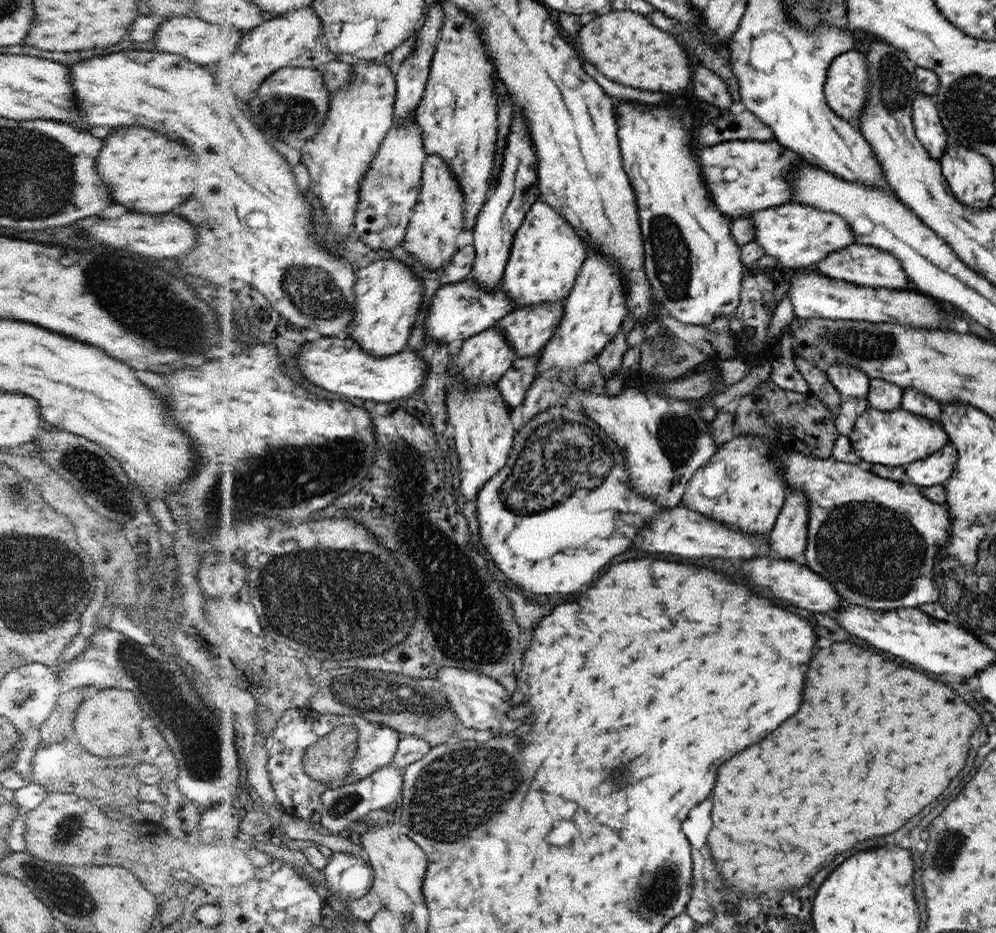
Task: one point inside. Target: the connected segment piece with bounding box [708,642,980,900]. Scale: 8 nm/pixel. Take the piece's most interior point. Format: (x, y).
(874, 743)

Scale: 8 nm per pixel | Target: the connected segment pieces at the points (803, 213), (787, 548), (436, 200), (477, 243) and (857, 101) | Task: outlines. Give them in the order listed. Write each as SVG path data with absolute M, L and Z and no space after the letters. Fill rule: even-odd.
M796 202L772 208L757 210L748 215L754 224L754 241L758 242L766 256L774 256L778 263L796 270L811 269L814 264L830 255L830 252L846 248L854 242L854 232L845 218L816 210L814 206L806 206Z
M793 491L785 498L785 506L774 528L768 533L769 556L783 561L794 561L805 552L808 538L808 498Z
M430 155L427 159L423 183L422 197L412 218L405 246L428 270L438 272L458 254L458 236L466 230L466 194L450 164L437 155Z
M515 114L512 118L503 156L502 168L494 180L493 193L490 194L486 205L482 206L481 214L472 230L476 256L470 277L486 290L494 290L498 284L501 284L517 230L521 228L526 213L534 202L540 200L541 196L538 183L538 161L537 156L534 155L533 139L530 138L526 122L520 114Z
M848 51L833 60L826 77L825 98L834 112L857 128L860 128L860 113L869 90L866 54Z

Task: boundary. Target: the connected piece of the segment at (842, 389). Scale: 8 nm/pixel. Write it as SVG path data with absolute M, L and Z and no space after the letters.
M834 364L828 368L826 375L828 381L843 399L850 398L852 400L852 398L856 398L856 400L862 400L862 398L867 398L870 378L859 369Z

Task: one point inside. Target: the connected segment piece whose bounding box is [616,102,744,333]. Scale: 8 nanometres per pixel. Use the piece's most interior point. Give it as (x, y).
(692, 261)

